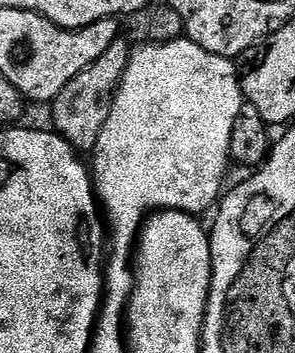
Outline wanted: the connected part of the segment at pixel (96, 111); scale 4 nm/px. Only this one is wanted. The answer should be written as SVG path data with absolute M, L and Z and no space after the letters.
M116 38L114 44L110 44L110 48L106 48L106 52L102 52L102 56L94 60L94 64L82 68L82 72L78 72L78 76L74 76L74 80L70 80L70 84L66 84L66 88L62 88L62 92L58 92L58 96L50 104L51 129L65 138L78 152L95 151L98 136L102 136L102 128L110 116L113 97L133 51L126 38Z

